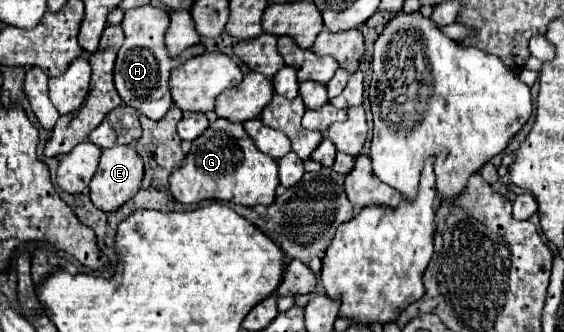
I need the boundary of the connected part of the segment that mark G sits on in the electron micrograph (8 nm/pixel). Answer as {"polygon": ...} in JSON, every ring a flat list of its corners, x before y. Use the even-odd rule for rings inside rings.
{"polygon":[[225,118,213,120,209,128,197,140,193,140,183,166,177,168,169,178,169,190,173,198,183,204,221,200,249,208,257,204,269,206,275,200,277,186,279,178,275,160,255,146,241,122,231,122]]}

